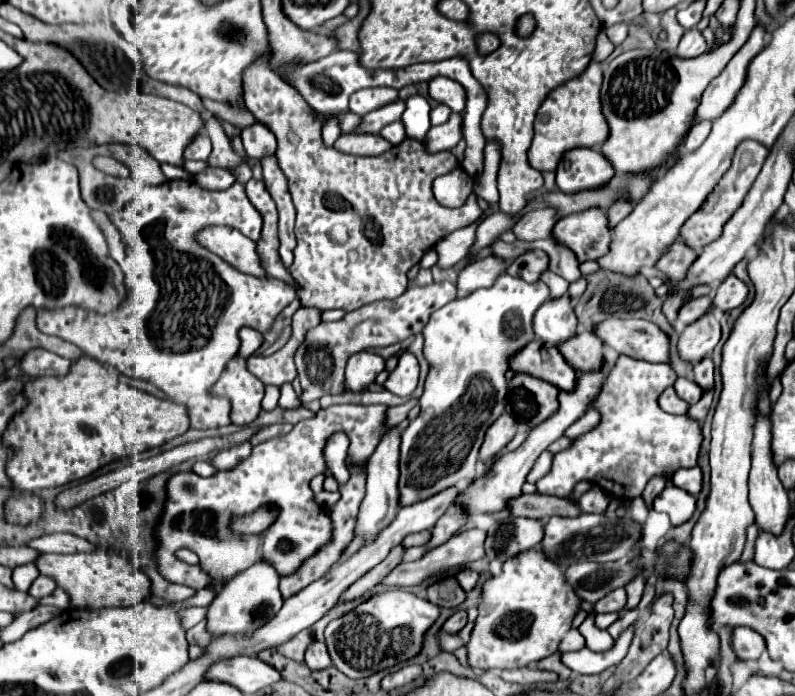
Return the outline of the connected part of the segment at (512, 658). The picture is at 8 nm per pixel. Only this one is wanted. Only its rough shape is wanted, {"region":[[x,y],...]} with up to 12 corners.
{"region":[[538,544],[482,584],[472,668],[554,654],[582,600]]}

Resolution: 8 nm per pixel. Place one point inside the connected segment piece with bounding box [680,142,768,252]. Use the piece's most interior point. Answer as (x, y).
(706, 225)

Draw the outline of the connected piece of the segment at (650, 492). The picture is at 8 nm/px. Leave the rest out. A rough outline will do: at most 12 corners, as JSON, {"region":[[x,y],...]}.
{"region":[[654,476],[646,490],[644,500],[648,508],[652,506],[652,498],[656,498],[664,486],[664,476]]}

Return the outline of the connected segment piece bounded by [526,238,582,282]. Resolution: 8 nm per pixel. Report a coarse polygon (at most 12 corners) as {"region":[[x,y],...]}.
{"region":[[550,240],[526,244],[550,258],[548,268],[564,280],[582,276],[576,256]]}

